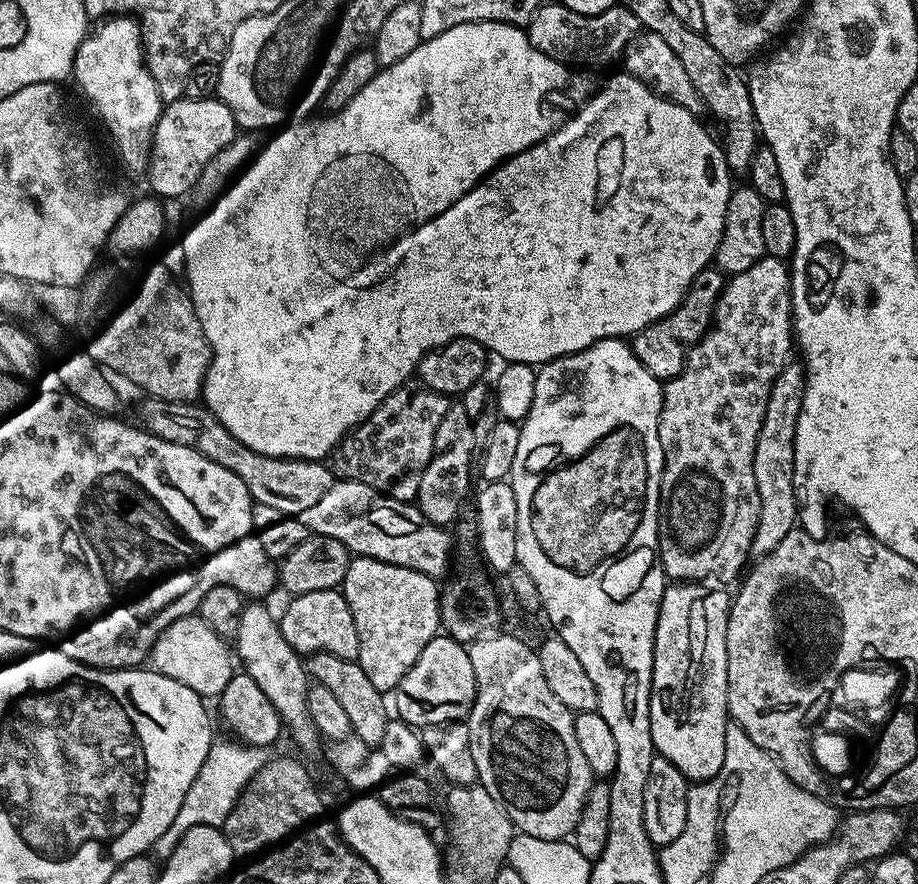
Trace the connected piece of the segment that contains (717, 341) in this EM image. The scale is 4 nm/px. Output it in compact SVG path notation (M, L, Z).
M766 254L758 262L754 262L754 266L750 266L750 270L742 270L742 274L731 277L725 283L722 294L716 303L716 315L712 327L688 352L684 371L679 372L675 378L664 384L664 405L658 426L658 434L664 447L664 473L660 483L660 561L664 567L664 575L669 581L724 582L720 580L732 580L736 575L739 577L745 571L750 560L754 534L758 530L758 514L760 513L760 495L758 494L758 486L754 482L754 446L758 438L758 430L762 430L762 418L766 410L768 395L774 386L774 378L778 378L778 374L784 369L785 364L789 363L788 351L793 351L793 348L790 268L783 259Z

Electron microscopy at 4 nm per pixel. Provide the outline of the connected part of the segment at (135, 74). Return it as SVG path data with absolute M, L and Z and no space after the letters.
M117 14L99 21L78 46L78 54L72 63L71 79L76 80L82 95L88 99L90 107L96 111L98 119L104 123L106 131L112 135L112 144L120 155L120 160L132 172L143 173L152 153L152 131L160 117L162 101L160 91L144 64L144 44L140 40L140 21L128 14Z

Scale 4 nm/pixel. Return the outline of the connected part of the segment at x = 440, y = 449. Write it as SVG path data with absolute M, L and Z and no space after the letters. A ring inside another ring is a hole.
M449 403L446 415L438 426L438 434L434 434L434 455L422 474L422 482L418 486L418 494L414 501L427 520L441 526L452 526L459 518L460 507L463 506L464 499L468 496L468 487L472 484L474 457L477 452L473 417L466 414L464 403Z

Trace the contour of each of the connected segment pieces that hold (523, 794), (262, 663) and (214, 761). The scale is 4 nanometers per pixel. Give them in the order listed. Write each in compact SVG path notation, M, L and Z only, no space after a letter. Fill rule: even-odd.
M504 630L497 631L495 634L479 636L477 640L471 641L467 645L470 654L470 666L474 666L474 678L476 679L476 697L474 706L470 710L466 721L470 730L470 754L474 754L474 766L476 767L476 780L506 810L506 814L512 820L513 825L523 835L533 836L534 838L546 838L547 840L563 840L571 837L573 830L576 829L578 818L582 814L582 806L586 802L586 794L592 789L594 777L590 766L586 762L586 757L578 747L578 738L574 734L574 713L562 702L558 702L558 697L550 691L550 686L546 686L546 678L542 674L542 662L540 661L539 651L532 648L524 640L519 640L516 636L507 636Z
M252 600L245 603L239 616L238 630L234 637L234 650L237 659L246 665L245 675L258 683L266 698L270 699L278 711L281 723L292 735L300 748L312 748L321 743L322 737L317 732L310 718L310 710L306 710L306 694L310 687L310 677L305 668L301 653L293 650L286 638L283 637L277 617L264 606L261 601Z
M236 740L213 741L208 748L206 761L199 767L198 775L191 783L186 792L182 807L175 815L174 822L158 842L155 844L153 853L162 860L173 853L174 846L181 840L186 830L196 825L210 825L211 828L223 827L226 818L237 802L237 798L245 790L254 774L258 772L270 759L269 751L256 745L247 745Z

